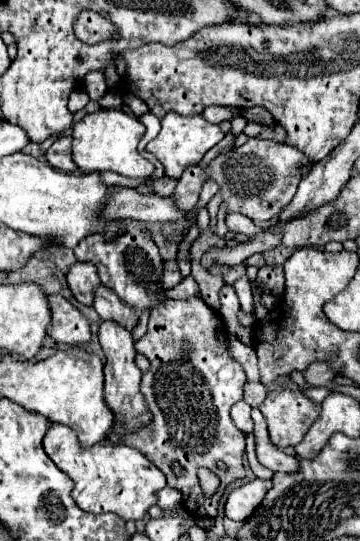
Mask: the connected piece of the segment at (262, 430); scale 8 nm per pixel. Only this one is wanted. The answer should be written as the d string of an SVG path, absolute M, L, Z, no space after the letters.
M253 408L251 416L254 422L253 434L256 438L256 454L262 466L274 470L274 472L296 472L298 470L298 460L296 456L286 456L284 450L278 450L270 442L267 422L258 408Z

